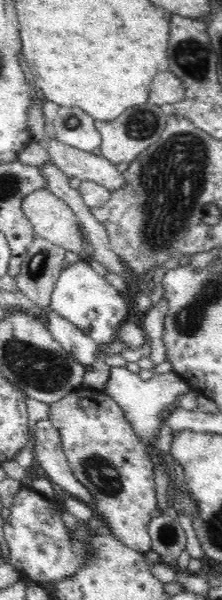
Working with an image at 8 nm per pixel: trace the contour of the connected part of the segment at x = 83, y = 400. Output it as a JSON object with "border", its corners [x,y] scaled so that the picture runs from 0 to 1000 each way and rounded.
{"border":[[[378,643],[221,675],[216,700],[266,717],[329,792],[423,828],[410,847],[464,865],[464,887],[626,922],[680,917],[667,878],[716,853],[689,770],[554,682],[464,650]]]}

